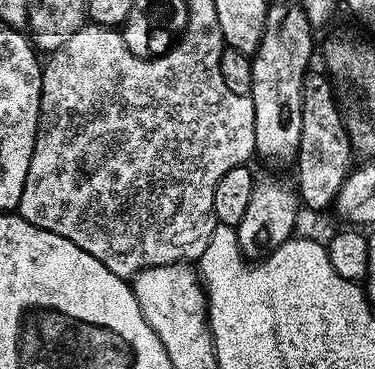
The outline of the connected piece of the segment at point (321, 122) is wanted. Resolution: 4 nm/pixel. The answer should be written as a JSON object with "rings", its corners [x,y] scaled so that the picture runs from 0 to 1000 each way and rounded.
{"rings":[[[816,203],[808,222],[808,352],[797,360],[797,407],[787,436],[787,507],[811,561],[816,553],[829,572],[856,575],[864,564],[885,566],[899,550],[904,515],[936,463],[936,393],[931,358],[920,350],[923,322],[899,295],[891,230],[864,203],[835,203]]]}

